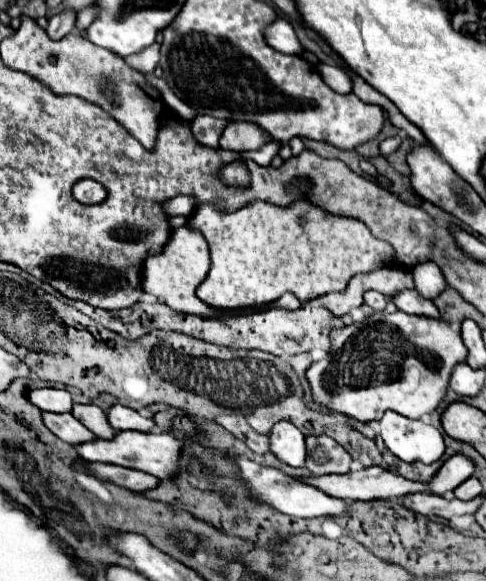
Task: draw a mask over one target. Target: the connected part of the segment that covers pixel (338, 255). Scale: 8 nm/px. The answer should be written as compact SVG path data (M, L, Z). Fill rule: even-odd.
M255 201L233 213L221 213L213 205L203 205L191 215L189 225L197 227L205 235L213 263L207 279L197 289L197 297L203 303L217 309L241 309L241 307L265 305L273 303L283 293L293 293L303 303L309 303L319 295L327 295L331 291L343 291L349 279L361 271L365 273L393 263L393 247L373 237L365 227L365 223L357 219L329 215L305 201L295 203L287 209L275 207L265 201Z

